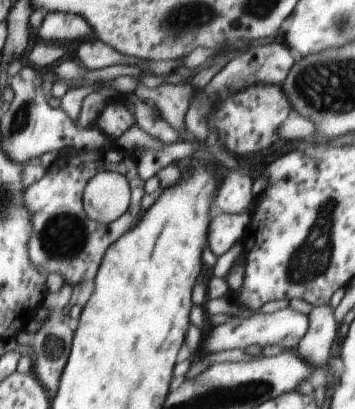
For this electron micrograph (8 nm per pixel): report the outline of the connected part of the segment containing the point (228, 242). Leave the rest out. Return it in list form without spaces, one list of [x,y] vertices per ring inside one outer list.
[[[249,212],[241,214],[222,213],[217,216],[217,222],[213,222],[213,250],[215,256],[225,254],[248,228],[252,222],[252,216]]]

